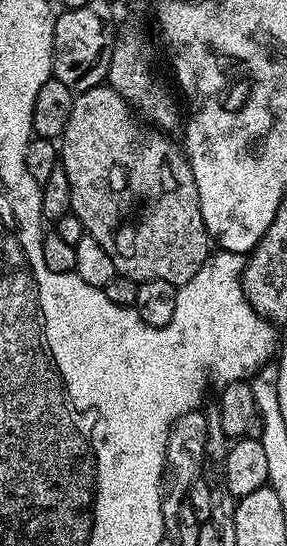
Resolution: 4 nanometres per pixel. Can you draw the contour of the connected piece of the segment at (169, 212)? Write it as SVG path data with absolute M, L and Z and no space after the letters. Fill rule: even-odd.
M109 86L90 88L75 95L68 126L60 137L60 166L68 174L68 186L72 186L70 211L80 218L86 235L104 246L117 275L139 282L163 280L181 286L204 266L212 252L212 241L200 214L196 178L192 178L185 151L158 130L151 131L150 140L142 140L137 119L135 109Z

